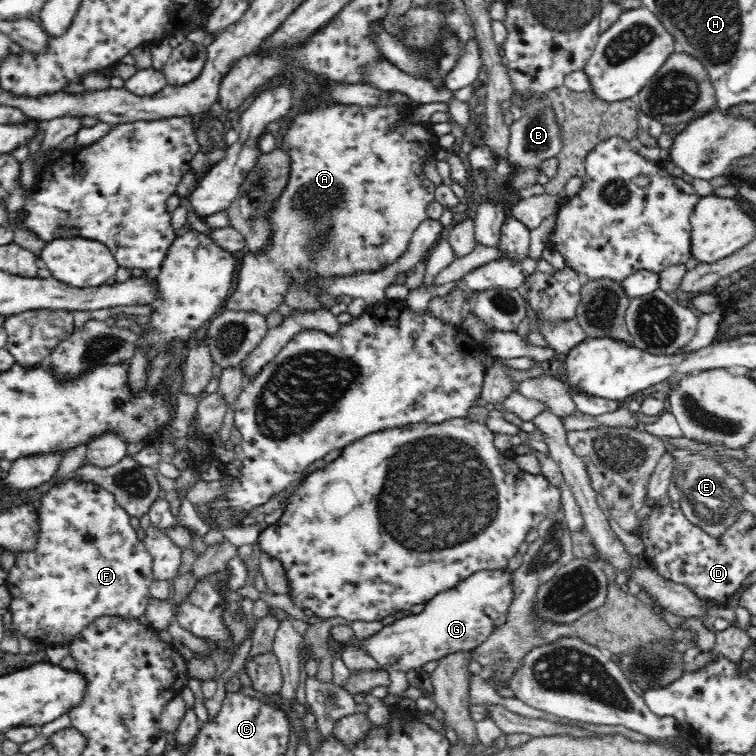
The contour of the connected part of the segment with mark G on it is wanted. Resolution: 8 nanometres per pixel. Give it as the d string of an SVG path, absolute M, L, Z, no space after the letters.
M484 570L468 576L452 590L437 594L417 615L382 627L372 636L341 643L334 641L331 650L342 655L346 646L353 646L367 654L390 675L389 693L398 694L407 688L406 673L421 669L431 661L440 661L454 652L472 651L492 634L492 631L506 620L506 613L512 600L511 576L507 570Z

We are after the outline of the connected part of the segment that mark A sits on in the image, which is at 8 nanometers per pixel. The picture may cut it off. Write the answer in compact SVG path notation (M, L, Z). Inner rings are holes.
M330 103L324 108L316 107L295 116L280 144L280 149L290 159L288 184L286 184L285 190L282 190L282 194L273 200L271 209L265 214L271 234L269 241L263 249L256 252L248 251L242 256L238 278L236 278L236 289L227 298L223 309L233 310L234 312L257 312L260 316L268 318L270 314L280 310L280 306L285 303L284 294L288 294L288 290L292 286L305 290L313 297L322 296L324 291L318 285L312 285L314 280L318 280L318 278L319 280L324 280L324 278L344 278L344 276L354 276L354 274L378 272L378 270L384 270L384 268L396 264L396 260L402 258L404 252L408 252L413 232L416 232L417 226L429 219L428 206L434 202L436 192L431 180L424 173L424 164L428 160L434 159L435 154L438 154L438 150L443 149L438 141L439 136L436 135L434 129L430 126L430 122L412 123L410 121L409 118L413 111L406 109L402 103L384 103L383 105L368 106Z

